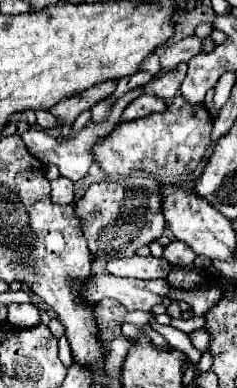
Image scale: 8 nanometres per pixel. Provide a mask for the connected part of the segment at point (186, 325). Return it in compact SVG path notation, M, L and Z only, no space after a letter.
M204 315L194 316L188 320L182 318L173 318L171 320L171 326L179 329L187 334L195 329L201 328L205 325L206 319Z

